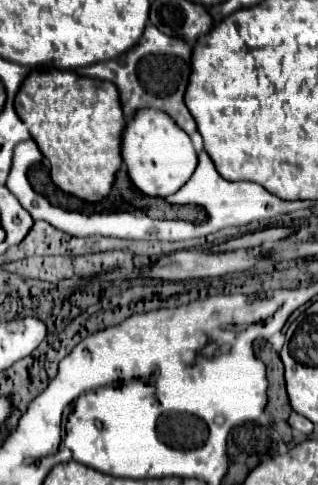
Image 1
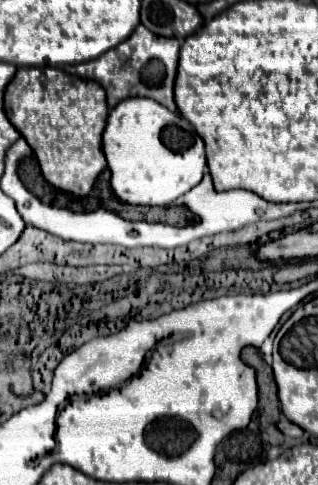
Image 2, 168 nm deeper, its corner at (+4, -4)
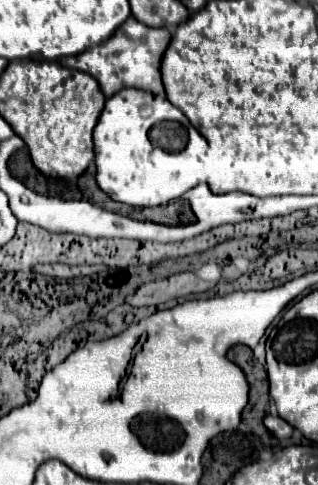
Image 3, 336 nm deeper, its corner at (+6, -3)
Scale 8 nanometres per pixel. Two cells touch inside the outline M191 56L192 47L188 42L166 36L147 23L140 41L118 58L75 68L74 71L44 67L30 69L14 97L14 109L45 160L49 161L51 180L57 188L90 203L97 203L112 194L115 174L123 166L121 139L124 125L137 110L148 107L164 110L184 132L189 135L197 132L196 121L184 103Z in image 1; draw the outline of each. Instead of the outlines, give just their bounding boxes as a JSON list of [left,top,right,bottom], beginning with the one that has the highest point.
[[73,23,197,135],[14,68,127,203]]

